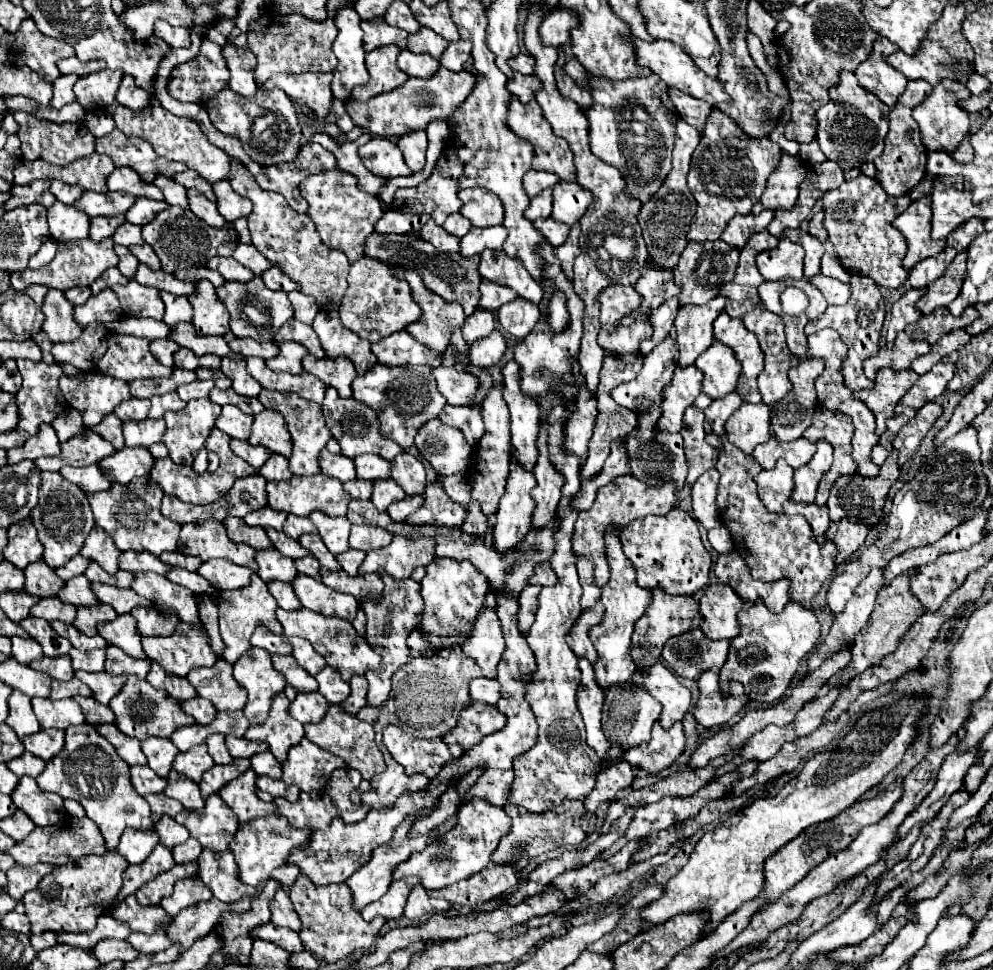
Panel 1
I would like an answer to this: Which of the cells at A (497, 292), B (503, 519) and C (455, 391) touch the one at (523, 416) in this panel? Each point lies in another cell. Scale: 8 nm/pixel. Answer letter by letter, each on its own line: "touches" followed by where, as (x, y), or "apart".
A: apart
B: touches (521, 465)
C: apart

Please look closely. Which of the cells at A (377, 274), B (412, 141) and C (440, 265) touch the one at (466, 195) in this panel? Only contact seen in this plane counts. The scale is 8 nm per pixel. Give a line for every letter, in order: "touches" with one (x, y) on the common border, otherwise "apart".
A: apart
B: apart
C: apart

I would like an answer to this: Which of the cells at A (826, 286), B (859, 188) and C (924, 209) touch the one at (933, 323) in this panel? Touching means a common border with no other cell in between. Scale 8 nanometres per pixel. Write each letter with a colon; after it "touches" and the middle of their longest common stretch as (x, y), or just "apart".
A: apart
B: apart
C: apart

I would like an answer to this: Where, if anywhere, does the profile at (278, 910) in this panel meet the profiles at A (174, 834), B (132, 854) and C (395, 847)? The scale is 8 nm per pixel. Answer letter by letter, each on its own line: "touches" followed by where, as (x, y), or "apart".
A: apart
B: apart
C: apart

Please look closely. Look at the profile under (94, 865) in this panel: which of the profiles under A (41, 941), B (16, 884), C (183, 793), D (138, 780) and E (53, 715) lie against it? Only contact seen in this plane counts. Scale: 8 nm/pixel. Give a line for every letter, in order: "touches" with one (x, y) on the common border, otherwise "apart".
A: touches (43, 931)
B: touches (38, 883)
C: apart
D: apart
E: apart

